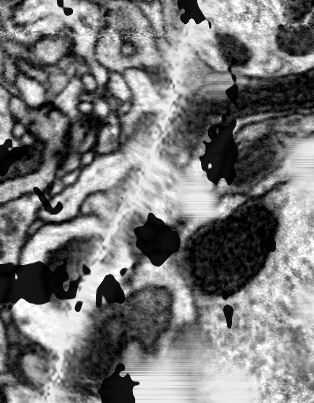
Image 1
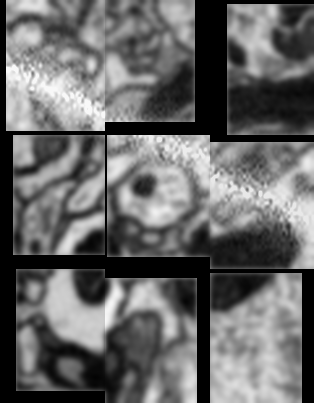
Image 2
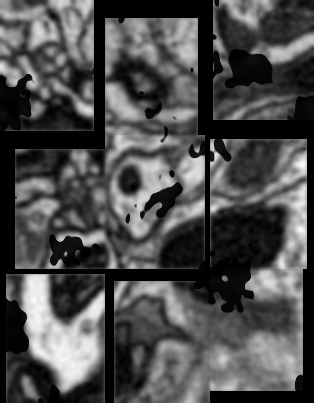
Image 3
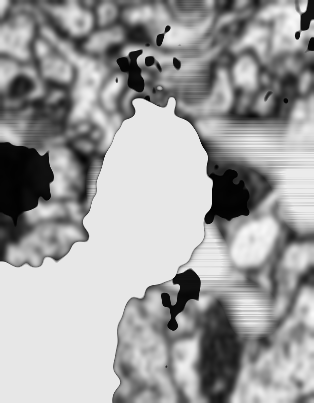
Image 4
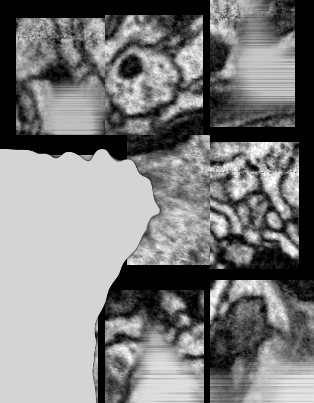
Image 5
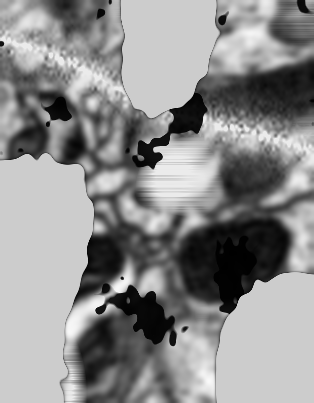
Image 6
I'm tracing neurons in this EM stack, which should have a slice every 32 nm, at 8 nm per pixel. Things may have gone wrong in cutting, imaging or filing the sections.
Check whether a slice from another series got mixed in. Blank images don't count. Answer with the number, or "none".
4

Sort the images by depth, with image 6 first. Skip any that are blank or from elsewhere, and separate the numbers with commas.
6, 2, 1, 5, 3

